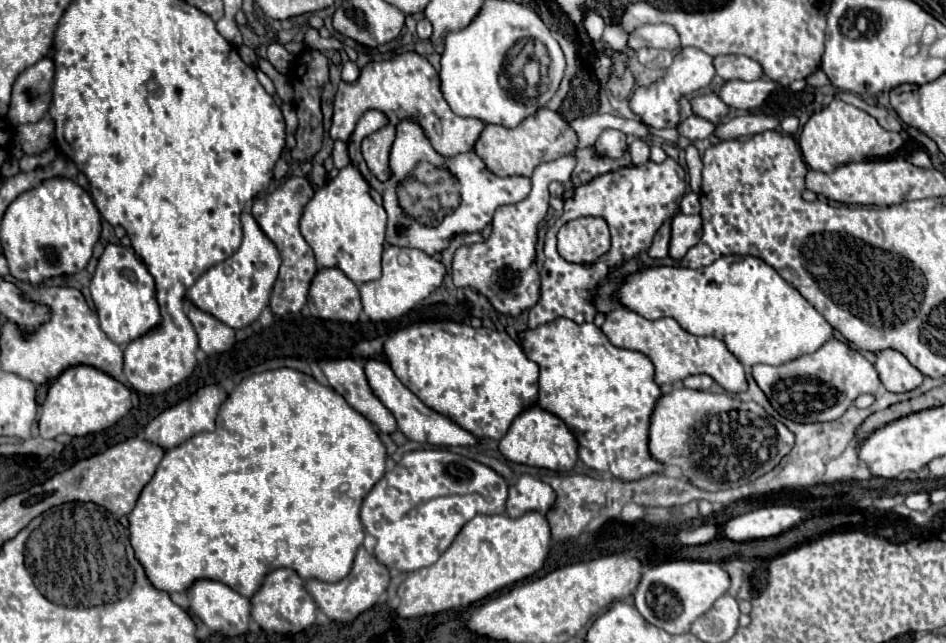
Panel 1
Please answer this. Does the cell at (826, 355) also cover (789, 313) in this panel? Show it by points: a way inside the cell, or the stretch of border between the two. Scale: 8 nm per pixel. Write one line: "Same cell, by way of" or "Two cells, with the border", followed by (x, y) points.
Two cells, with the border (750, 370), (757, 364), (768, 364), (771, 366), (786, 364), (788, 361), (816, 352), (825, 342), (834, 338)

